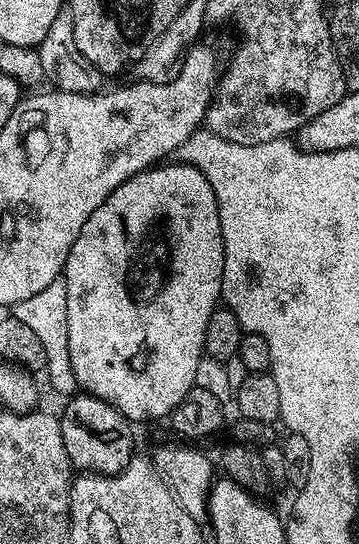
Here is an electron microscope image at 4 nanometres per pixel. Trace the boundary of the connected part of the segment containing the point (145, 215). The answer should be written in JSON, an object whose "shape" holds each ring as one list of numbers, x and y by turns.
{"shape":[[171,160,166,164,156,164,139,174,134,174,129,180,125,180,125,184,121,184,113,191,110,196,97,208,97,212,93,212,93,216,89,216,89,220,85,220,85,228,81,228,81,236,77,236,77,240,73,240,73,248,69,248,69,256,67,262,63,266,61,281,65,284,65,292,67,293,67,319,69,320,69,354,73,360,73,370,75,372,76,383,86,393,93,395,94,398,105,400,109,405,116,406,123,415,132,423,147,422,150,418,166,419,171,411,177,408,177,404,181,404,181,400,185,400,185,396,195,386,195,377,197,376,197,364,205,357,205,328,209,328,209,316,213,316,213,312,217,309,221,302,223,293,223,269,225,268,225,256,223,255,223,236,221,234,221,216,217,208,217,200,213,188,209,184,209,180,205,178,203,173,195,166,188,166,186,162]]}

